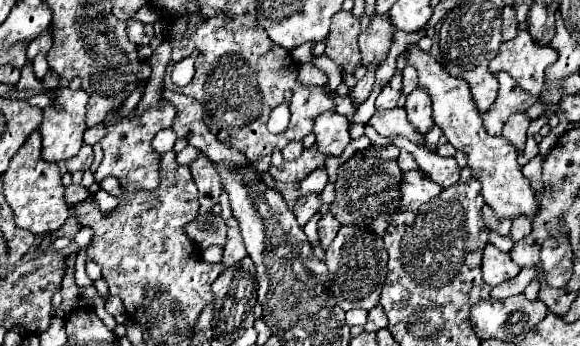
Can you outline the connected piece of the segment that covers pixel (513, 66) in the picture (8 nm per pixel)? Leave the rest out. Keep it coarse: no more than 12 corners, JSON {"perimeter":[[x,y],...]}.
{"perimeter":[[519,31],[489,63],[533,95],[543,89],[551,47]]}

